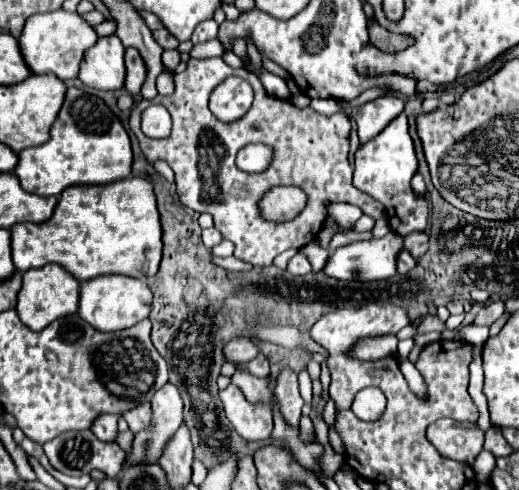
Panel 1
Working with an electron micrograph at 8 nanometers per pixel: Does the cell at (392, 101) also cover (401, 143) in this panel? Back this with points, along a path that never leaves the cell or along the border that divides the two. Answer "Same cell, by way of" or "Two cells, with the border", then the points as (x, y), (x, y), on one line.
Two cells, with the border (361, 144), (366, 144), (373, 138), (378, 137), (394, 119), (399, 117), (399, 114), (403, 113)

